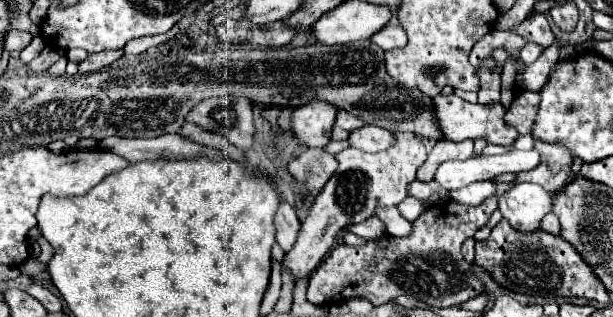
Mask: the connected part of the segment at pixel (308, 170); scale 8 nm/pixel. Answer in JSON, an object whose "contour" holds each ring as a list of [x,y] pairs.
{"contour":[[[307,148],[301,156],[289,162],[289,172],[307,184],[309,194],[321,190],[327,178],[337,170],[337,158],[323,148]]]}

